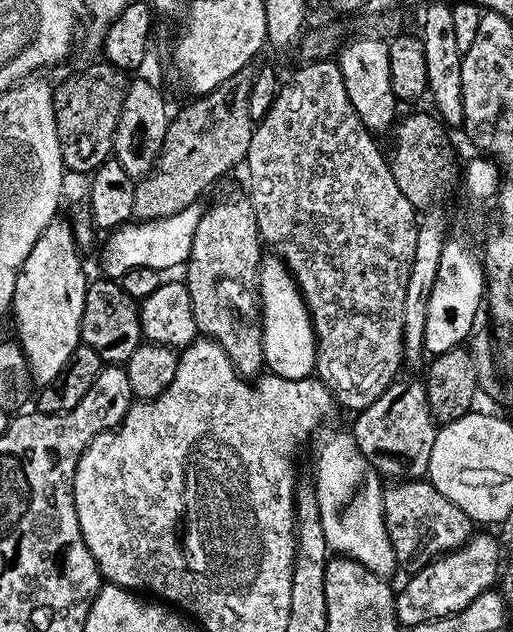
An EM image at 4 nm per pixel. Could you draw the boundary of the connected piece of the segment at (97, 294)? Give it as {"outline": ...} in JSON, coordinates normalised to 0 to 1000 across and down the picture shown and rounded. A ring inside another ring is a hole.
{"outline":[[[191,437],[168,456],[164,475],[164,500],[156,513],[158,546],[187,551],[187,557],[207,576],[244,576],[265,557],[269,547],[279,546],[271,479],[250,462],[242,462],[236,445]]]}

